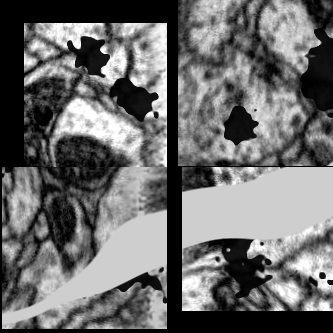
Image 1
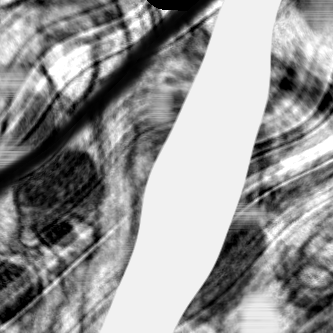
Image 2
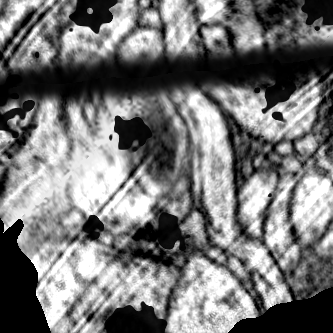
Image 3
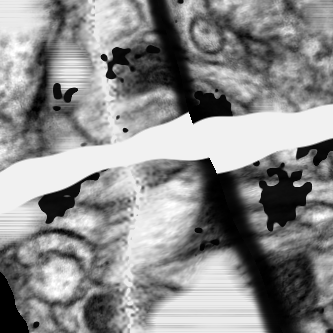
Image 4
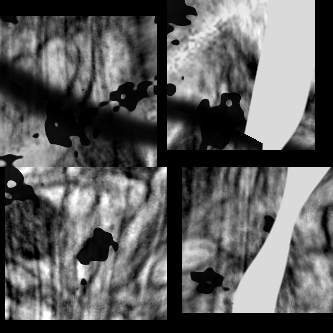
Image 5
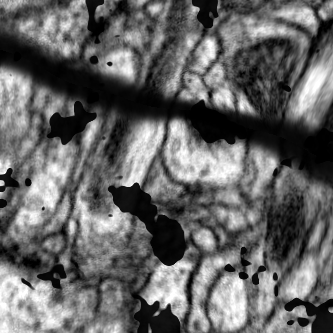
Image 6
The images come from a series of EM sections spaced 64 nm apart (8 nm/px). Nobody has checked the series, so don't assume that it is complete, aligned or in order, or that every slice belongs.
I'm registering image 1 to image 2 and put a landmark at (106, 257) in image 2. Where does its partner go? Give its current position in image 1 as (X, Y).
(109, 299)

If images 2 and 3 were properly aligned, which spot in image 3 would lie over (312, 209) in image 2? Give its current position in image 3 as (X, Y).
(53, 128)

